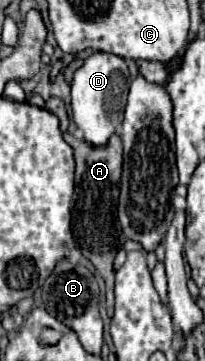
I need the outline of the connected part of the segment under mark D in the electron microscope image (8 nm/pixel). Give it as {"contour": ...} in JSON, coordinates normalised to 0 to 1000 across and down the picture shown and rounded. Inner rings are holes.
{"contour":[[[459,141],[351,219],[351,324],[410,385],[449,402],[517,402],[537,374],[576,363],[605,324],[615,263],[634,241],[634,197],[585,152]]]}

